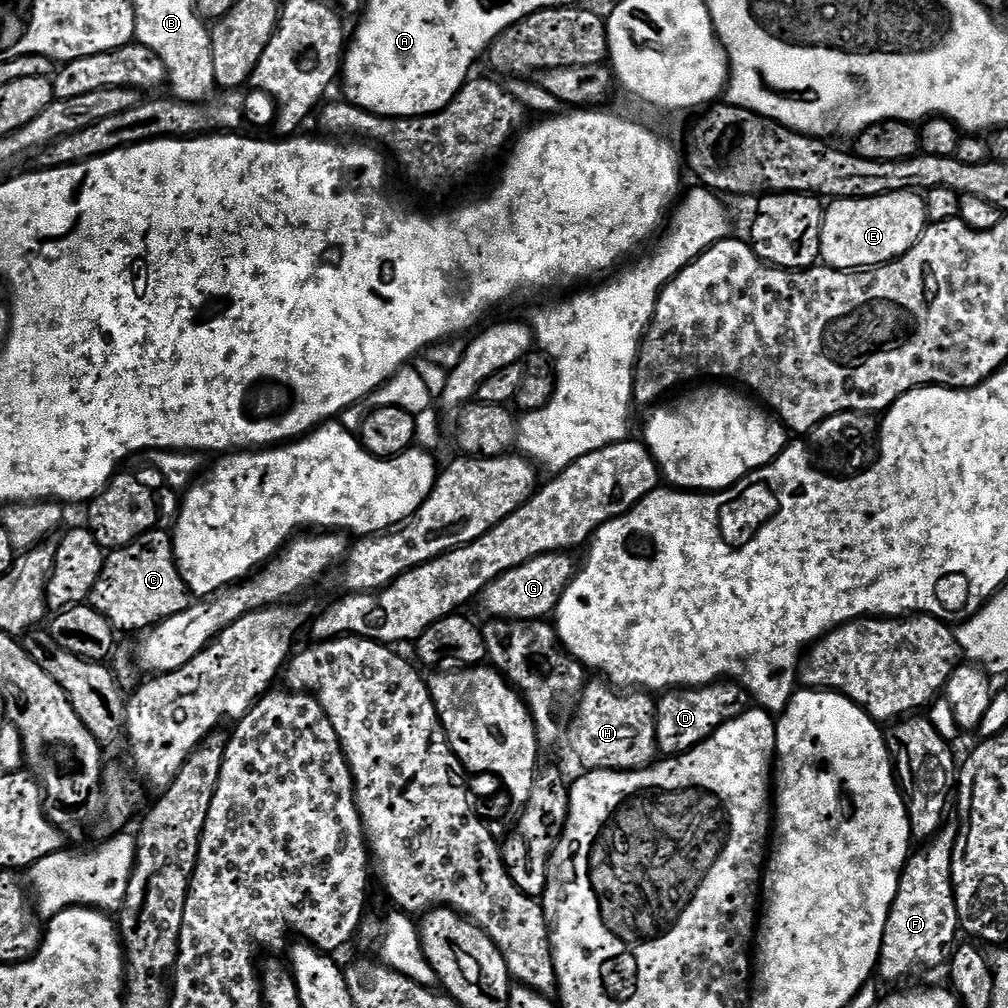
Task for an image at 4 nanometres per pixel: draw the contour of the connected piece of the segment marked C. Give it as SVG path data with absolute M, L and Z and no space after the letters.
M160 531L147 532L126 546L111 549L104 557L102 574L88 595L87 603L121 633L151 630L194 603L194 597L176 565L171 535Z

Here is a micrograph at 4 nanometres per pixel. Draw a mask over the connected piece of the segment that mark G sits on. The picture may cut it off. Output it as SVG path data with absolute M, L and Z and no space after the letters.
M547 552L490 582L490 586L486 586L482 593L484 608L489 612L487 615L498 620L542 620L551 617L566 586L578 571L577 561L572 561L570 557L568 552Z

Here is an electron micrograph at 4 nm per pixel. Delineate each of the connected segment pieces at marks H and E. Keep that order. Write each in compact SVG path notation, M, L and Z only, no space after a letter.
M585 683L576 715L570 729L570 744L572 752L585 765L585 769L597 772L598 770L614 770L615 772L633 772L635 768L646 768L657 759L656 747L656 700L647 691L628 690L620 691L607 683Z
M906 191L870 199L832 200L824 211L821 261L840 271L861 271L899 259L917 244L927 228L926 204L921 193Z

